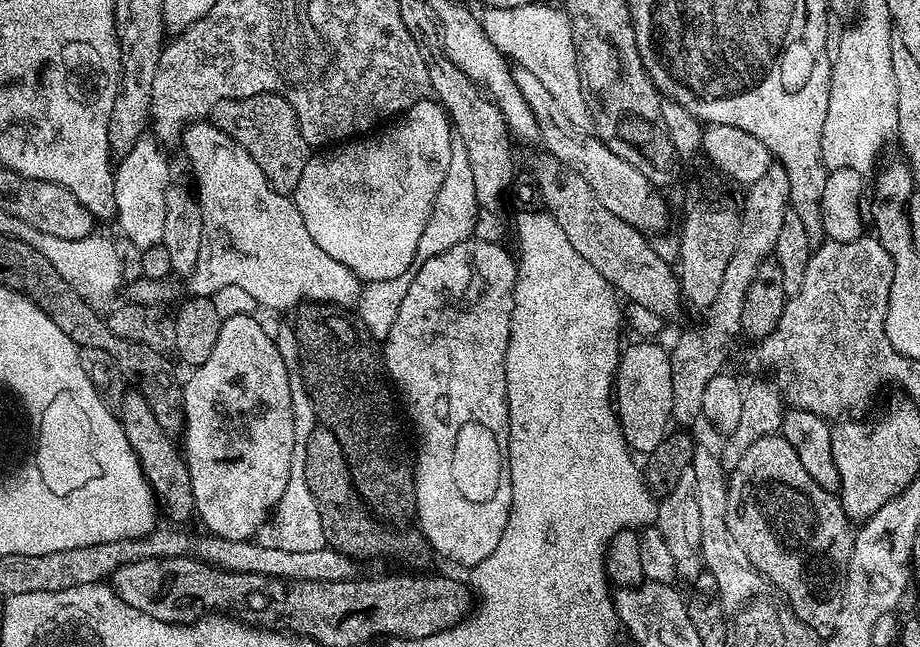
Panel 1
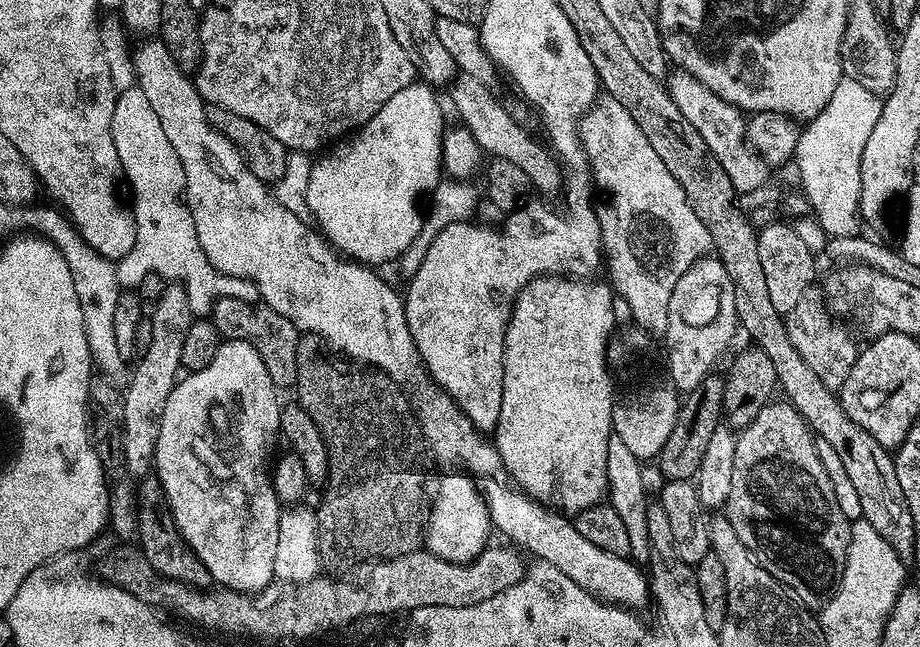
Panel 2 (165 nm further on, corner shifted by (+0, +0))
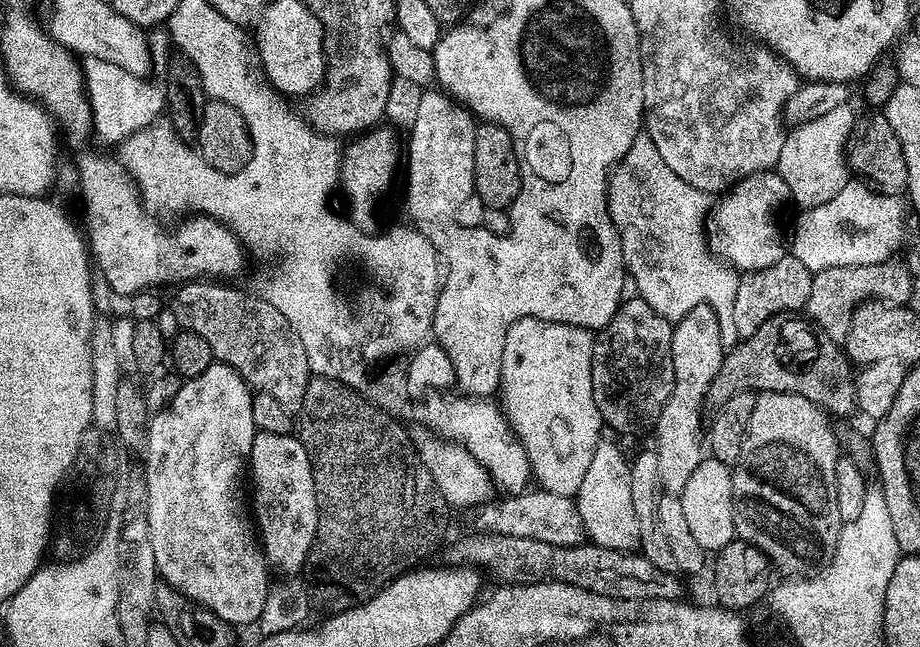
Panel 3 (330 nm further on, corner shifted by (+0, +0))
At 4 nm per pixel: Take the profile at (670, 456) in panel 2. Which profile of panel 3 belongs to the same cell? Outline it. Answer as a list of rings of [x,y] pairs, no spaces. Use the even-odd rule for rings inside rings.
[[[778,313],[769,318],[753,336],[745,336],[735,346],[727,349],[724,361],[720,363],[718,374],[714,382],[710,382],[708,393],[704,399],[704,407],[709,413],[715,414],[734,394],[745,390],[755,389],[755,384],[760,380],[758,386],[760,392],[790,392],[802,394],[804,398],[814,402],[825,413],[836,416],[848,416],[855,413],[856,407],[856,384],[855,373],[847,353],[843,347],[825,334],[820,327],[806,316],[794,313]]]

